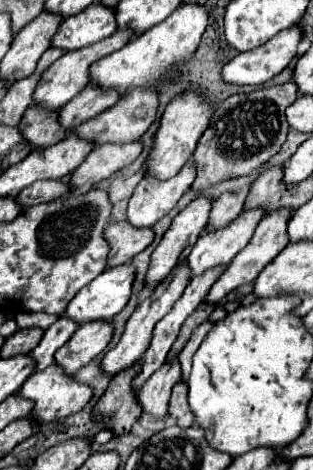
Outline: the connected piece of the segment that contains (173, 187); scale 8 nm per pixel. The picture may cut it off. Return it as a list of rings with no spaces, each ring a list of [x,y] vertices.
[[[189,159],[181,171],[169,179],[161,181],[151,175],[145,175],[135,187],[133,197],[129,199],[127,219],[135,227],[153,227],[161,217],[165,217],[181,195],[191,187],[195,179],[195,161]]]

